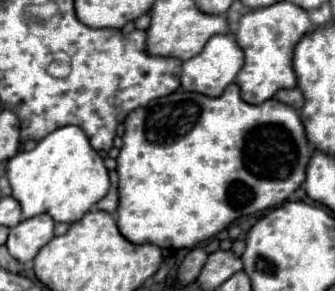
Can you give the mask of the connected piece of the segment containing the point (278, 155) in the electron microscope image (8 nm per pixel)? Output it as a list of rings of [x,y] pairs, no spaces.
[[[230,84],[228,90],[224,90],[222,96],[218,98],[208,98],[204,94],[192,94],[192,92],[184,92],[184,90],[176,90],[170,96],[158,98],[154,102],[150,102],[146,108],[134,110],[132,114],[128,114],[128,118],[124,120],[124,146],[120,150],[120,156],[116,158],[118,162],[118,192],[120,192],[120,206],[118,206],[118,228],[124,234],[126,240],[130,240],[132,244],[156,244],[162,250],[182,250],[182,248],[194,248],[198,242],[208,240],[212,236],[216,236],[218,232],[222,232],[230,222],[234,222],[240,216],[248,216],[254,212],[262,212],[266,208],[274,208],[280,206],[282,202],[288,200],[288,196],[300,188],[300,184],[306,178],[306,168],[308,168],[308,140],[304,134],[304,126],[300,122],[298,112],[292,106],[286,106],[278,100],[268,100],[264,104],[252,106],[248,102],[244,102],[240,98],[240,88],[236,84]]]

